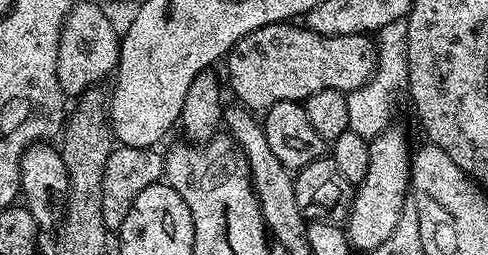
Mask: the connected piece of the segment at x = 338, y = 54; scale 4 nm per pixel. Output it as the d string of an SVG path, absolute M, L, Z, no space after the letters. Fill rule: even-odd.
M293 22L265 24L259 30L239 38L239 42L229 52L229 88L241 99L238 101L244 107L250 110L264 110L275 106L275 102L304 102L311 94L328 88L348 94L363 86L373 76L377 66L377 49L368 35L320 36L310 28L296 28L295 25Z

